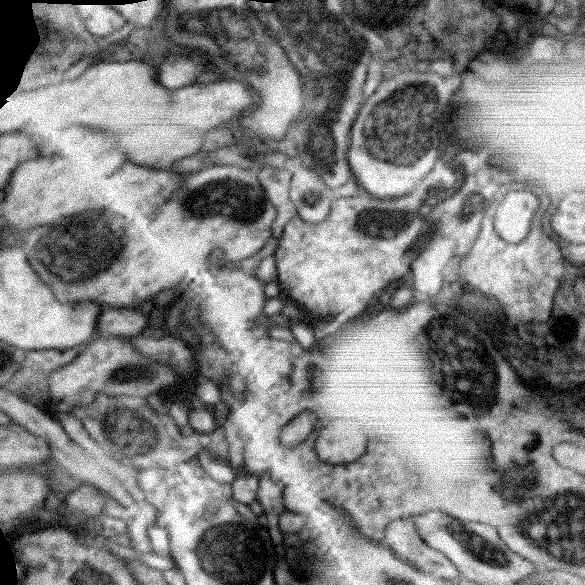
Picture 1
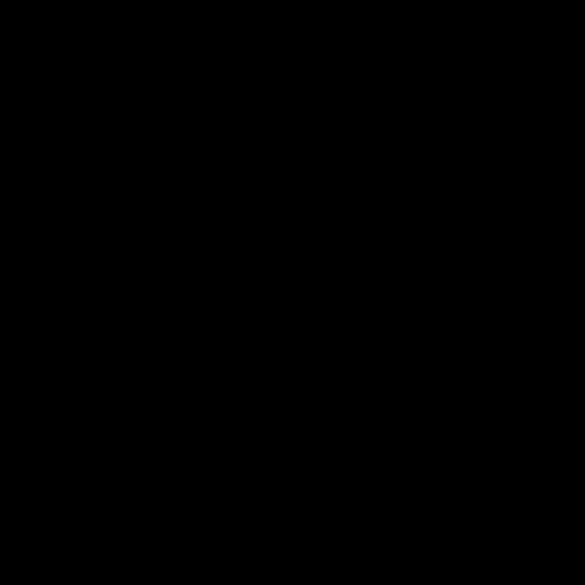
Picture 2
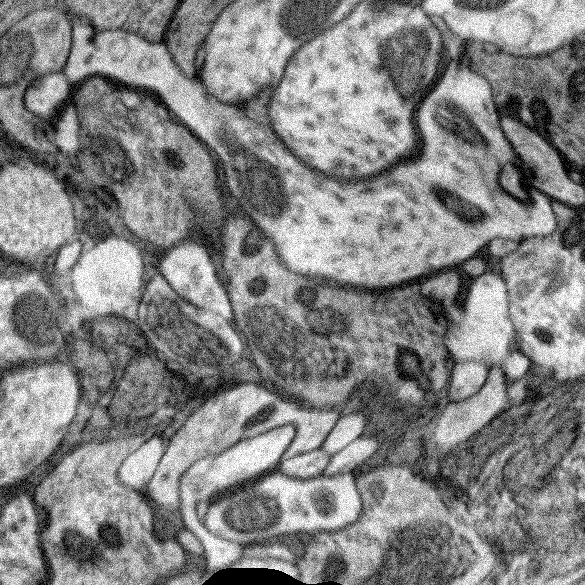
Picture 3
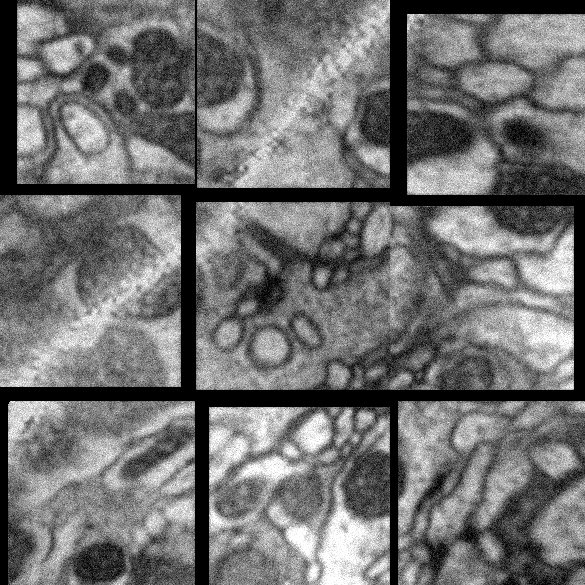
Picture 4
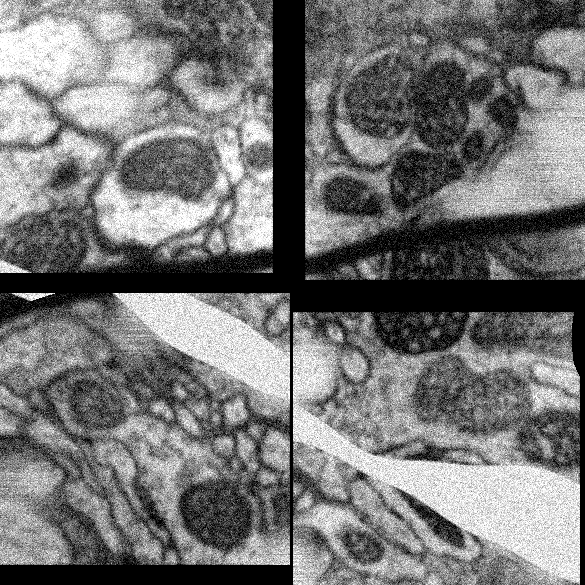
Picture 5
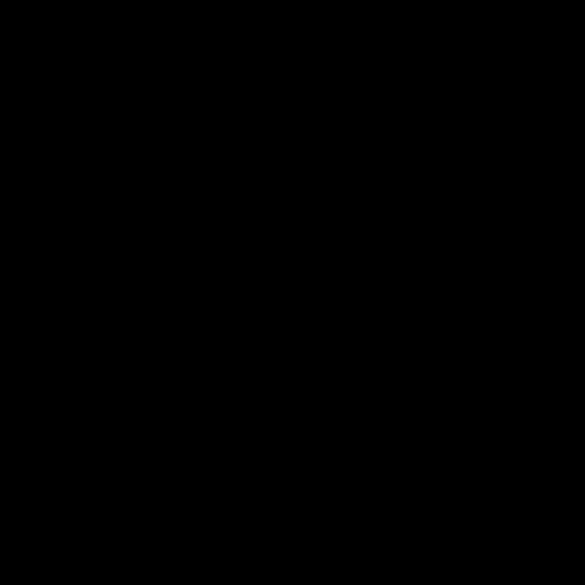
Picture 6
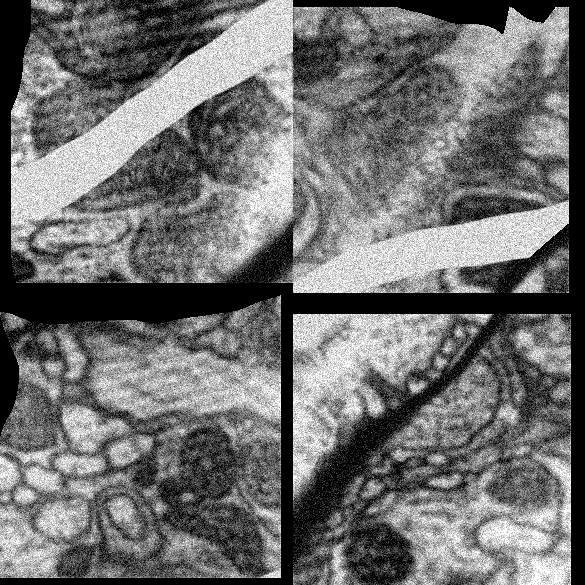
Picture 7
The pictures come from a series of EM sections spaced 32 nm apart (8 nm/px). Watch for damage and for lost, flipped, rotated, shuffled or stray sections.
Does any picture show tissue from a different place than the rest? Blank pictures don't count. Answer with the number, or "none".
3

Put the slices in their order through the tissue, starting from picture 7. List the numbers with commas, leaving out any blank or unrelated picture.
7, 4, 5, 1

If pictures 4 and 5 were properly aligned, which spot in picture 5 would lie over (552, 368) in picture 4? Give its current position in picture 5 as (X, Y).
(13, 392)

